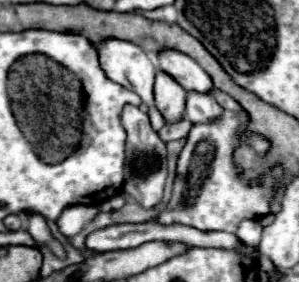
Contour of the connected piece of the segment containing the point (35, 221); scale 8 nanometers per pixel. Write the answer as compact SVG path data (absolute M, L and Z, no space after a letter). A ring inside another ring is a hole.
M26 213L26 217L28 217L28 233L32 235L32 239L38 245L44 245L44 247L52 249L54 255L58 255L60 259L64 259L64 249L62 249L60 243L56 243L56 239L52 239L50 229L48 229L44 217L40 213Z

